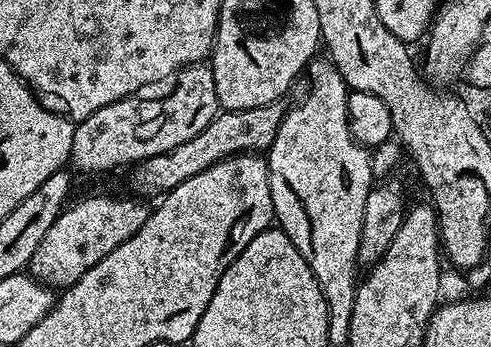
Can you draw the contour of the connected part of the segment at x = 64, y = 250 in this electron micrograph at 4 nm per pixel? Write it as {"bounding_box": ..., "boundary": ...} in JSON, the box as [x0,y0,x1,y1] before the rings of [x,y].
{"bounding_box":[27,194,150,288],"boundary":[[[93,194],[90,198],[81,198],[77,203],[61,211],[61,215],[47,228],[47,236],[35,248],[27,267],[28,273],[37,282],[50,288],[68,288],[77,283],[103,256],[115,252],[123,240],[131,240],[147,220],[150,212],[136,197],[112,198],[109,194]]]}

